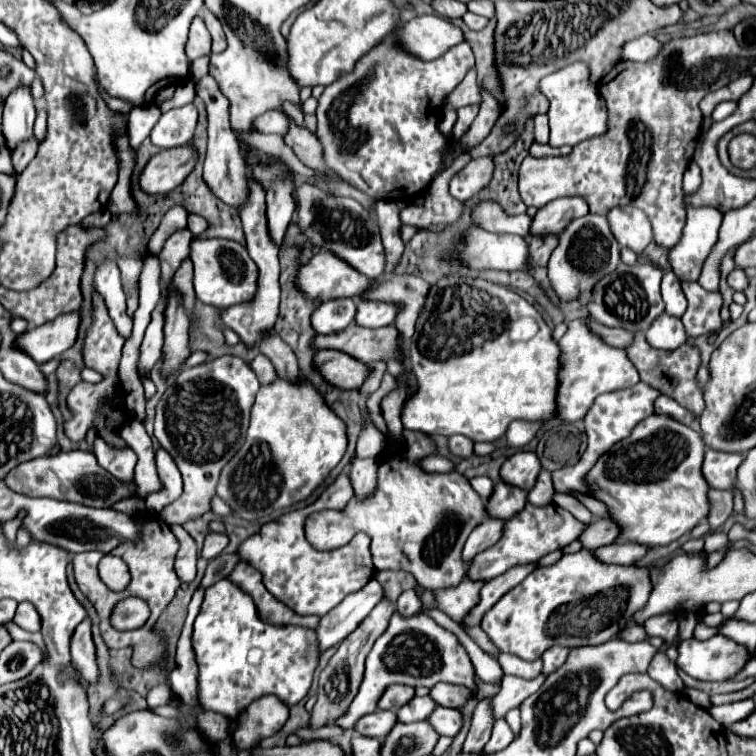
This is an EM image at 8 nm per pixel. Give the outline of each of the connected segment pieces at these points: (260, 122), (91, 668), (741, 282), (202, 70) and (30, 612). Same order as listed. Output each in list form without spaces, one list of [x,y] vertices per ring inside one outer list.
[[[265,111],[263,115],[259,115],[259,119],[255,119],[255,129],[259,133],[279,133],[285,135],[287,133],[287,117],[281,111]]]
[[[85,617],[75,629],[75,635],[71,639],[71,657],[73,657],[73,665],[77,667],[79,675],[85,681],[97,681],[95,647],[91,639],[91,619],[89,617]]]
[[[733,269],[727,283],[735,289],[735,291],[745,291],[749,287],[749,277],[745,275],[743,269]]]
[[[209,55],[195,59],[195,61],[191,63],[191,79],[197,83],[197,81],[207,73],[207,67],[209,67]]]
[[[19,603],[13,621],[25,631],[39,631],[41,629],[41,619],[31,603]]]

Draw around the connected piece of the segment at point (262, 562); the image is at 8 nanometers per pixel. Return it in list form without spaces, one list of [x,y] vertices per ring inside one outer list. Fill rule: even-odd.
[[[349,465],[343,473],[323,491],[323,495],[309,507],[291,511],[281,515],[279,519],[261,527],[259,533],[251,535],[237,547],[237,555],[241,561],[249,563],[263,575],[263,585],[267,591],[297,615],[325,615],[333,607],[337,607],[347,595],[359,591],[373,577],[373,563],[369,553],[369,537],[365,533],[357,533],[351,543],[333,549],[333,551],[317,551],[305,541],[305,519],[309,513],[321,509],[339,509],[343,511],[353,497],[353,489],[349,483]]]

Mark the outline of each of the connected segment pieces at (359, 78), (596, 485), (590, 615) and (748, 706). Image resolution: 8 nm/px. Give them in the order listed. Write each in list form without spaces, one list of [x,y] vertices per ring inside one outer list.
[[[387,35],[383,43],[375,45],[367,55],[363,55],[363,59],[359,59],[349,75],[343,75],[323,89],[315,111],[315,135],[323,147],[323,161],[341,179],[347,179],[347,183],[371,195],[373,199],[421,195],[439,175],[437,171],[443,169],[443,159],[449,151],[449,139],[437,129],[437,121],[441,117],[441,99],[445,99],[463,81],[471,67],[475,67],[475,59],[469,45],[455,45],[439,59],[425,63],[405,51],[399,51],[395,39]]]
[[[663,415],[647,417],[627,439],[597,459],[585,483],[591,487],[591,497],[607,505],[607,517],[623,527],[619,539],[645,547],[669,545],[709,513],[709,485],[701,475],[703,451],[705,445],[691,427]]]
[[[581,549],[573,555],[563,555],[557,563],[549,567],[537,567],[529,573],[523,583],[513,587],[503,595],[483,617],[481,629],[487,633],[491,643],[501,653],[519,655],[521,659],[535,661],[539,659],[551,645],[565,647],[581,647],[581,645],[599,645],[609,639],[615,639],[619,631],[633,621],[633,613],[641,609],[651,593],[651,581],[647,567],[637,565],[605,565],[599,563],[589,549]]]
[[[745,699],[745,701],[737,701],[737,703],[729,703],[729,705],[709,707],[707,711],[715,719],[719,719],[719,723],[723,723],[723,727],[729,727],[735,721],[743,721],[743,717],[747,717],[753,709],[755,709],[753,699]]]

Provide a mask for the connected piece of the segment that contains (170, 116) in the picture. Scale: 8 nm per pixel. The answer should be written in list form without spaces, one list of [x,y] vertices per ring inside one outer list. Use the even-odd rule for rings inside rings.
[[[185,105],[181,109],[171,109],[163,113],[159,123],[151,131],[151,143],[157,145],[159,149],[171,149],[185,145],[197,125],[197,109],[193,105]]]

